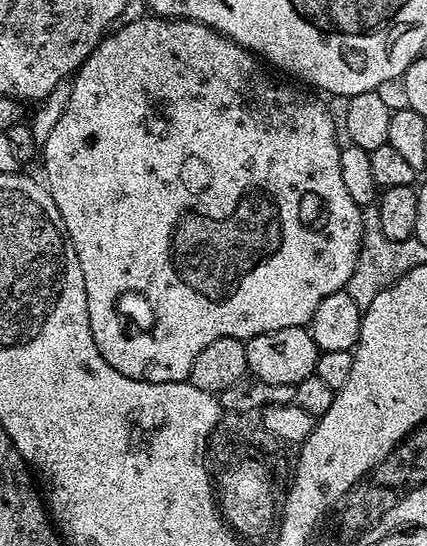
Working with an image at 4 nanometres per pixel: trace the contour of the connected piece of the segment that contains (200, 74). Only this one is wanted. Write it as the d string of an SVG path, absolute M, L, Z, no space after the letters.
M139 16L139 17L134 17L134 18L133 18L133 19L132 19L132 21L131 21L131 22L125 22L125 23L123 23L123 24L120 24L120 25L117 25L117 26L116 26L116 27L115 27L115 29L113 29L113 30L112 30L112 31L111 31L111 32L109 32L109 33L107 33L107 34L105 34L105 36L104 36L104 38L103 38L103 40L101 40L101 41L100 41L100 42L99 42L99 43L98 43L98 45L97 45L97 46L96 46L96 47L95 47L95 48L94 48L94 52L90 52L90 56L89 56L89 57L88 57L88 59L86 59L86 60L85 60L85 62L84 62L84 63L82 63L82 64L81 64L81 65L80 65L80 68L79 68L79 70L77 70L77 71L76 71L76 73L75 73L75 75L74 75L74 77L73 77L73 78L72 78L72 79L71 79L71 81L72 81L72 88L73 88L73 91L72 91L72 93L71 93L71 95L70 95L70 102L69 102L69 103L68 103L68 105L66 105L66 110L65 110L65 111L64 111L64 112L63 112L63 113L62 113L62 116L60 116L60 117L59 117L59 119L58 119L58 124L55 124L55 126L54 126L54 130L53 130L53 131L52 131L52 132L50 132L50 136L48 136L48 137L47 137L47 139L46 139L46 142L45 142L45 143L44 143L44 144L43 144L43 146L42 146L42 158L43 158L43 154L44 154L44 178L45 178L45 179L44 179L44 178L43 178L43 181L44 181L44 182L45 182L45 183L46 183L46 189L47 189L47 191L48 191L48 194L49 194L49 196L50 196L50 197L52 197L52 199L53 199L53 200L54 200L54 204L55 204L55 205L56 205L56 207L57 207L57 208L58 208L58 212L59 212L59 213L60 213L60 215L61 215L61 216L62 216L62 220L63 220L63 221L64 221L64 227L65 227L65 228L66 228L66 232L67 232L67 233L68 233L68 238L69 238L69 239L70 239L70 240L71 240L71 242L72 242L72 247L73 247L73 248L74 248L74 252L75 252L75 253L76 253L76 255L77 255L77 256L78 256L78 264L79 264L79 265L80 265L80 267L81 267L81 268L82 268L82 280L83 280L83 281L84 281L84 283L85 283L85 284L86 284L86 308L87 308L87 309L88 309L88 315L89 315L89 316L90 316L90 332L91 332L91 333L92 333L92 335L93 335L93 336L94 336L94 344L98 344L98 352L102 352L102 360L106 360L106 364L110 364L110 368L115 368L115 369L116 369L116 371L118 371L118 372L122 372L122 376L126 376L126 377L127 377L127 378L129 378L129 379L130 379L130 380L142 380L142 381L143 381L143 382L183 382L183 381L185 381L185 380L187 380L187 379L188 379L188 377L189 377L189 376L190 376L190 368L191 368L191 367L192 367L192 365L193 365L193 364L194 364L194 360L195 360L195 359L196 359L196 357L197 357L197 356L198 356L198 352L202 352L202 348L206 348L206 344L214 344L214 340L222 340L222 339L223 339L223 338L238 338L238 339L241 339L241 340L247 340L247 339L250 339L250 338L253 338L253 337L254 337L254 336L262 336L262 332L278 332L278 328L290 328L290 327L291 327L291 326L303 326L303 327L307 327L307 326L308 326L308 325L309 325L309 323L311 323L311 321L312 321L312 317L313 317L313 316L314 316L314 311L316 311L316 310L317 310L317 308L318 308L318 304L322 304L322 300L326 300L326 296L334 296L334 292L338 292L338 291L339 291L339 290L343 290L343 289L345 289L345 287L347 287L347 285L348 285L348 281L349 281L349 280L350 280L350 272L354 272L354 264L355 264L355 263L356 263L356 261L357 261L357 260L358 260L358 252L359 252L359 251L360 251L360 241L361 241L361 240L362 240L362 236L363 236L363 235L364 235L364 215L363 215L363 213L362 213L362 207L360 207L360 206L359 206L359 205L358 205L358 204L354 204L354 200L353 200L353 199L351 199L351 197L350 197L350 192L346 192L346 184L345 184L345 183L343 183L343 181L342 181L342 160L341 160L341 159L340 159L340 152L341 152L341 148L340 148L340 146L339 146L339 144L338 144L338 140L337 140L337 139L336 139L336 136L335 136L335 130L334 130L334 117L333 117L333 114L332 114L332 112L331 112L331 109L330 109L330 106L329 106L329 103L328 103L328 102L327 102L327 101L325 101L325 99L324 99L324 98L323 98L323 97L320 97L320 96L317 96L317 95L316 95L316 94L315 94L315 93L312 93L312 92L309 92L309 91L308 91L308 90L307 90L307 89L304 89L304 88L301 88L301 87L300 87L300 86L299 86L299 85L296 85L296 84L293 84L293 83L292 83L292 82L291 82L291 81L288 81L288 82L289 82L289 83L288 83L288 82L275 82L275 80L274 80L274 79L272 79L272 78L271 78L271 76L270 76L270 75L268 75L268 74L267 74L267 72L266 72L266 71L264 71L264 70L263 70L263 68L264 68L264 69L265 69L265 67L264 67L264 66L263 66L263 65L262 65L262 62L261 62L261 59L260 59L260 58L259 58L259 57L257 57L257 55L255 55L255 54L253 54L253 53L252 53L252 51L251 51L251 50L249 50L249 49L248 49L248 47L246 47L246 46L240 46L240 45L239 45L239 44L237 44L237 42L235 42L235 41L234 41L234 40L230 40L230 39L229 39L229 38L228 38L228 37L226 37L226 36L225 36L225 35L224 35L224 34L220 34L220 33L219 33L219 32L217 32L217 30L211 30L211 29L210 29L210 27L209 27L209 26L207 26L207 25L206 25L206 24L202 24L202 23L201 23L201 22L194 22L194 21L192 21L192 19L190 19L190 18L186 18L186 17L183 17L183 18L162 18L162 17L159 17L159 16L147 16L147 17L148 17L148 18L146 18L146 16Z

